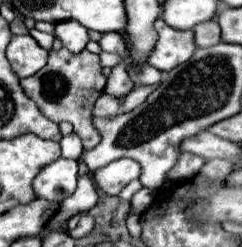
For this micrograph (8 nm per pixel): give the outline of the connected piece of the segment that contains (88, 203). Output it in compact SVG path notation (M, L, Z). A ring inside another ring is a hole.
M81 176L77 182L77 190L73 196L69 196L67 200L63 200L59 212L51 218L51 222L47 224L47 230L59 230L59 222L71 218L77 212L87 212L97 204L97 190L93 184L93 176Z

